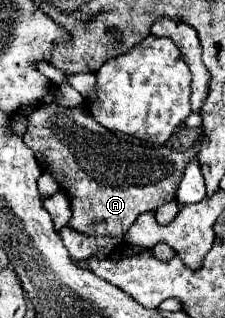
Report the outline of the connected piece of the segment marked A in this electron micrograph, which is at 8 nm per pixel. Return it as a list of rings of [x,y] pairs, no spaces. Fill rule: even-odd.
[[[45,104],[45,106],[37,106],[29,114],[23,142],[33,150],[43,172],[49,172],[53,178],[57,178],[59,188],[67,194],[71,212],[73,212],[69,226],[73,230],[79,230],[81,234],[93,234],[93,236],[123,238],[139,214],[155,212],[159,206],[169,202],[175,202],[177,206],[181,206],[177,202],[177,188],[189,162],[199,156],[199,142],[203,142],[203,134],[189,150],[185,150],[183,154],[177,154],[177,150],[173,152],[167,146],[137,146],[117,138],[117,134],[99,126],[99,122],[91,118],[85,106],[63,108],[63,106]]]

